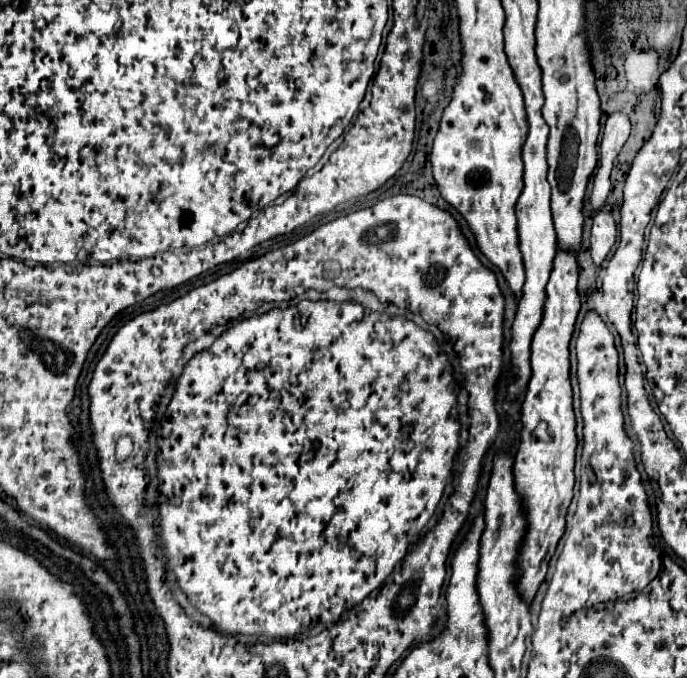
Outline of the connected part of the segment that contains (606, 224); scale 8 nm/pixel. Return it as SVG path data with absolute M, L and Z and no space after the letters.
M599 210L593 218L593 230L591 230L591 258L595 264L601 264L609 250L615 244L615 220L607 210Z

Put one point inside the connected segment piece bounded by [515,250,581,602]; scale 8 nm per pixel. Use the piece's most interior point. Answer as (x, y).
(543, 470)

